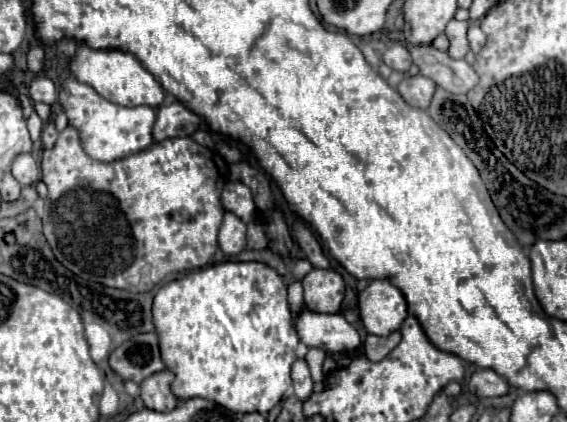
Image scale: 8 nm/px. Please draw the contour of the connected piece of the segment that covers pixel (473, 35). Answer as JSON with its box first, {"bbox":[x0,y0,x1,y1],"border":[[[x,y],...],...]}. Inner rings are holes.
{"bbox":[469,22,487,52],"border":[[[473,22],[471,26],[469,26],[469,44],[471,44],[471,50],[473,52],[479,52],[483,46],[485,46],[485,42],[487,42],[487,38],[485,38],[485,34],[483,34],[483,30],[479,28],[479,24],[477,22]]]}

